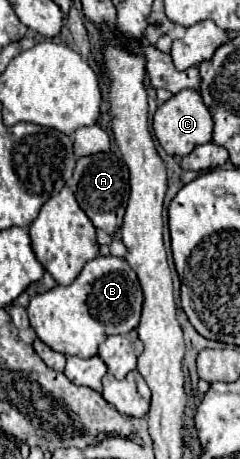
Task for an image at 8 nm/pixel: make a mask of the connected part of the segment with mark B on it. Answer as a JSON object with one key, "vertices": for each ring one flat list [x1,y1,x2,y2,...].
{"vertices":[[94,257,70,285,56,285,54,289,34,295,28,303,30,325,38,337,58,353,90,359,104,343,106,325,112,333,130,333,140,321,142,289,132,267,120,257]]}

